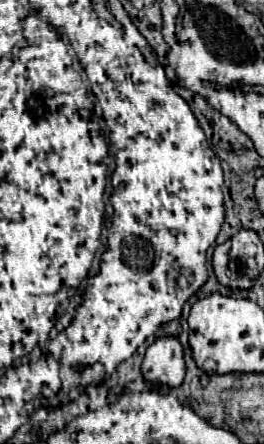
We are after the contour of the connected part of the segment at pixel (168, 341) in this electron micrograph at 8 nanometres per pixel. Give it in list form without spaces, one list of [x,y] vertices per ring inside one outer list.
[[[161,337],[157,339],[145,353],[141,365],[145,381],[151,383],[167,383],[171,387],[179,385],[185,377],[185,361],[183,361],[183,345],[177,337]]]

